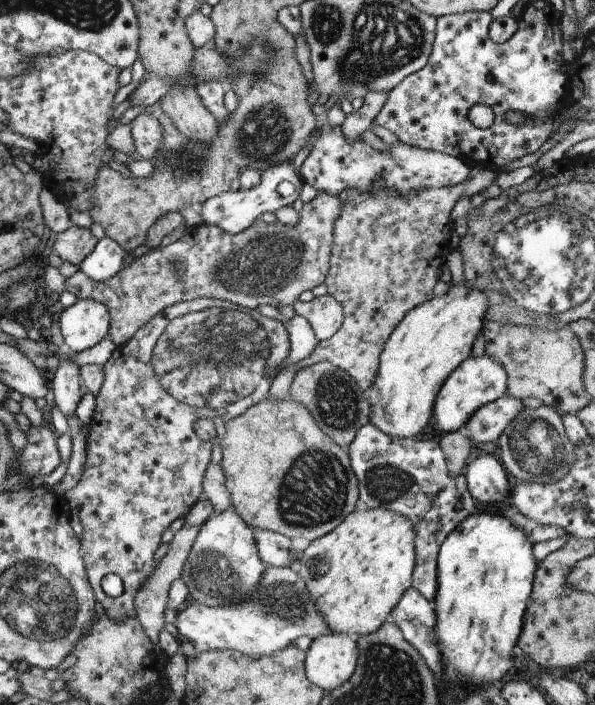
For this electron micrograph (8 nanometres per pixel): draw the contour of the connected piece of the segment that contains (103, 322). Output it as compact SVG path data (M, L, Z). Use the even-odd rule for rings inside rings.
M90 298L80 300L73 305L64 308L59 317L61 333L64 338L65 346L74 353L88 350L96 346L98 341L109 336L109 312L102 302L96 302Z

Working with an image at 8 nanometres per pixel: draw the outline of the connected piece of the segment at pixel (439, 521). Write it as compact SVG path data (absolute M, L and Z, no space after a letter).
M370 422L358 430L347 450L359 482L360 505L372 510L384 508L412 522L416 534L413 587L433 602L438 590L437 556L442 542L462 520L479 511L467 489L466 474L454 478L448 474L444 451L435 438L394 438Z

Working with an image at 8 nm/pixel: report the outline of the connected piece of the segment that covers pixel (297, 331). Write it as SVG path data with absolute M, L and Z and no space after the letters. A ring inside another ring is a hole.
M294 315L293 318L285 320L286 330L289 332L290 350L286 360L278 366L278 372L290 364L306 360L318 346L318 340L310 322L304 316Z

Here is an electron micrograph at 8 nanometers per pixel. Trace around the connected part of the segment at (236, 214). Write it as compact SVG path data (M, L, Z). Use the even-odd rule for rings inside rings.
M292 161L276 164L261 174L260 184L252 190L239 189L226 191L217 196L210 197L200 208L201 216L206 225L219 226L224 232L235 235L246 230L264 212L274 212L282 206L292 205L303 188L304 182L296 174Z

